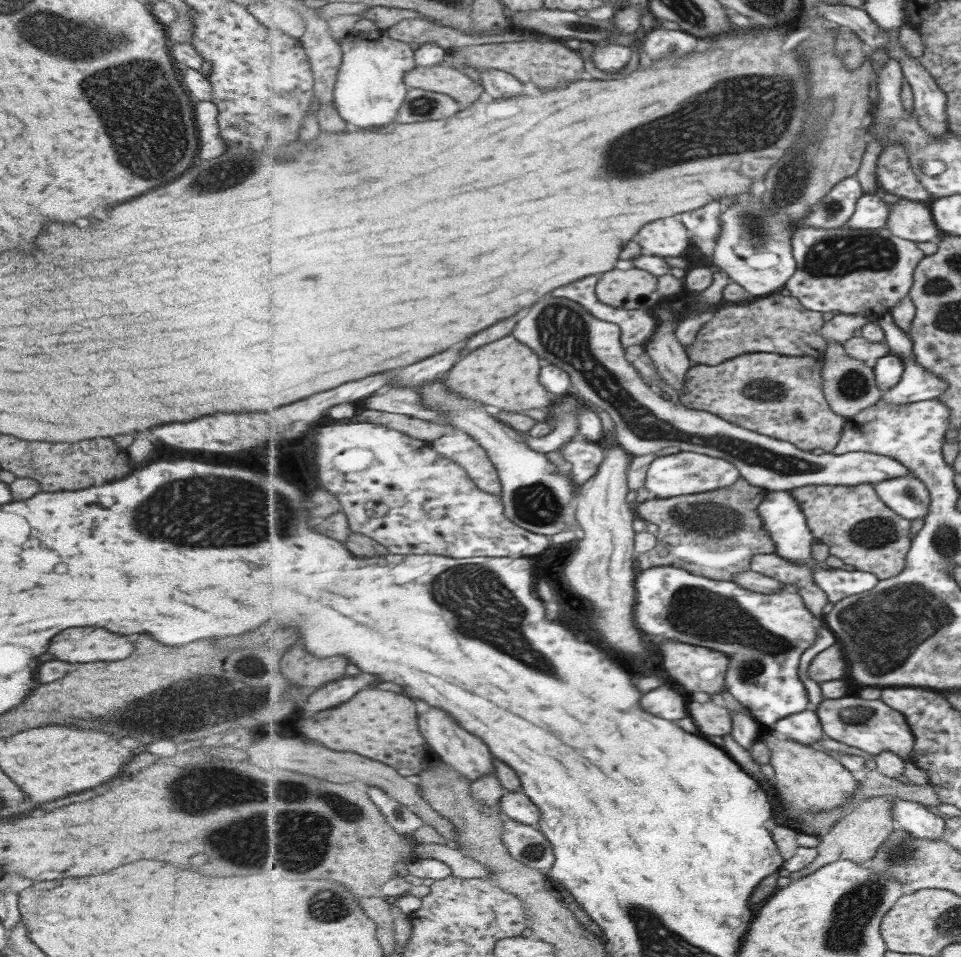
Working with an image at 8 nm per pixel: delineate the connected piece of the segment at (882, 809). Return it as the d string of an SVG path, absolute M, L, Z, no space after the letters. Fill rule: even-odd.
M891 795L869 797L844 814L828 832L821 835L817 846L818 859L800 872L791 873L789 878L792 882L809 876L832 862L855 861L863 865L871 861L881 846L886 844L889 837L895 833L895 830L900 828L894 815L894 799Z

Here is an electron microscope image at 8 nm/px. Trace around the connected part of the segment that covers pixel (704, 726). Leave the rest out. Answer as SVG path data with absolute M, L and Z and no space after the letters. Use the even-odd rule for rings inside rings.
M712 700L707 704L699 704L699 702L693 702L689 706L689 712L691 716L695 718L701 734L711 734L711 736L725 736L725 734L732 734L734 721L731 720L732 716L729 714L727 708L721 708L718 702Z

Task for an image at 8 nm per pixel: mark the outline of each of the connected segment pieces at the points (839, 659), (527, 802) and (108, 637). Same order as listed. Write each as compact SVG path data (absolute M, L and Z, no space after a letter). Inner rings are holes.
M837 642L815 656L809 666L808 675L811 680L821 684L830 680L841 680L847 674L849 664L843 656L841 646L841 642Z
M508 791L502 796L499 804L506 817L526 825L537 826L541 820L540 808L521 791Z
M99 628L63 630L47 648L55 660L63 662L91 662L91 660L123 660L133 652L129 636L111 634Z

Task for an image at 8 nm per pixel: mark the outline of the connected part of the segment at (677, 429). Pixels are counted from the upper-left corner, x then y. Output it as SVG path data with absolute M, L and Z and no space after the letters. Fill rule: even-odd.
M547 296L539 304L535 304L527 318L521 318L512 332L523 344L535 350L541 358L560 366L570 374L573 390L599 410L606 411L615 422L614 435L621 447L634 456L645 456L661 452L663 448L678 446L682 452L706 454L719 460L734 463L753 486L770 491L790 491L809 485L857 486L865 483L880 483L899 477L913 475L913 472L898 460L890 456L870 452L850 452L838 455L833 452L822 455L803 451L796 444L778 440L761 434L759 431L742 428L723 420L715 414L694 409L681 403L675 404L670 399L665 400L647 383L643 382L643 374L635 370L635 366L625 360L625 347L621 344L622 330L614 322L604 321L588 311L580 302L570 298L553 298Z

